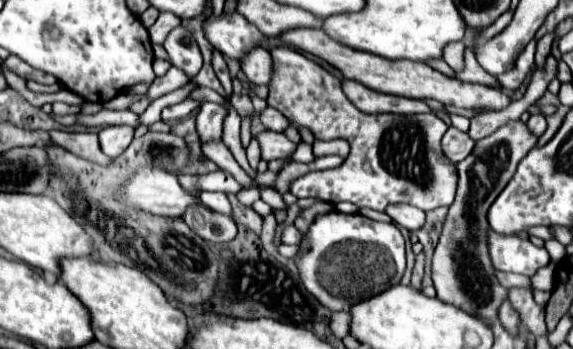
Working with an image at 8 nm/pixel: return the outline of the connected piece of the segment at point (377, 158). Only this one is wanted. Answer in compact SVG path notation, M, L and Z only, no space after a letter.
M280 44L274 46L270 54L274 60L274 78L268 86L270 90L266 98L268 106L278 108L288 120L310 128L318 140L346 138L350 142L350 156L344 160L344 166L338 166L334 170L324 170L324 172L308 172L306 176L296 178L290 184L290 194L294 194L296 198L318 198L330 204L352 202L358 208L372 208L378 212L384 212L386 206L390 204L412 204L424 212L452 204L456 194L458 174L456 174L456 166L442 154L442 146L440 146L440 140L448 130L448 124L442 122L434 112L412 114L412 116L366 114L346 98L346 94L342 92L342 84L334 74L324 70L314 60L306 58L296 48Z

